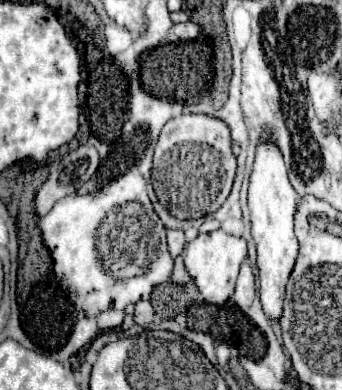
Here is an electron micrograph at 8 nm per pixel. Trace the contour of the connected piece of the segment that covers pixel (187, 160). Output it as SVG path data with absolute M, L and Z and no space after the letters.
M182 114L164 124L152 160L152 186L158 202L174 218L196 220L224 204L236 174L236 158L230 144L228 126L210 116Z

